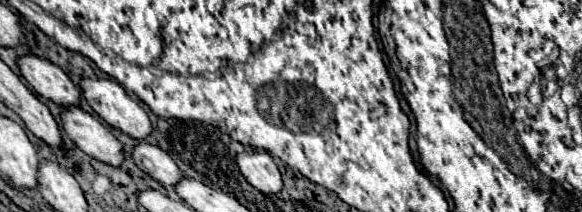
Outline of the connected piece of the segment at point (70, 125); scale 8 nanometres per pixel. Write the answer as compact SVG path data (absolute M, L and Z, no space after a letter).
M62 107L60 121L62 121L62 129L66 131L66 135L86 155L108 165L122 163L124 155L122 155L120 141L90 113L86 113L80 107L66 107L66 109Z

